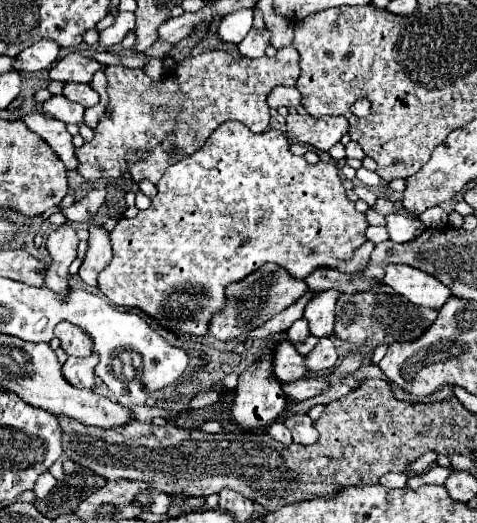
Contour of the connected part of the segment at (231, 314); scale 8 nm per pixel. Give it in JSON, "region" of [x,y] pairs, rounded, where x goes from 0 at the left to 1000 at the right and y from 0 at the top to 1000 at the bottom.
{"region":[[[558,503],[532,526],[520,526],[507,541],[491,541],[482,556],[474,556],[474,587],[465,602],[453,602],[440,618],[440,641],[461,648],[461,652],[482,652],[482,648],[503,648],[520,633],[553,621],[562,610],[621,579],[633,564],[642,560],[642,541],[608,533],[600,518],[591,518],[587,507]]]}

